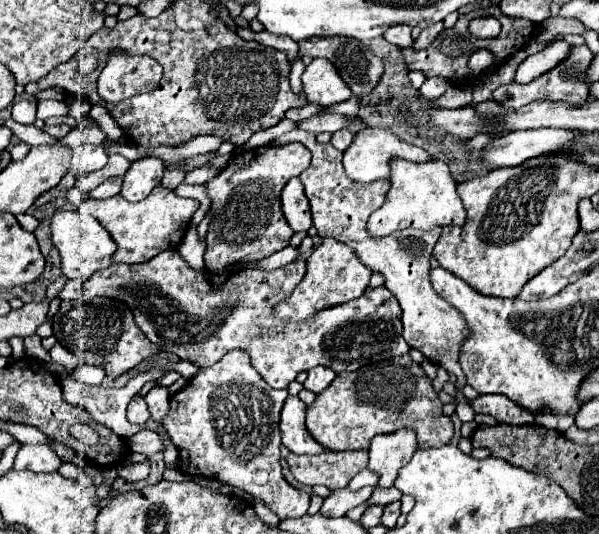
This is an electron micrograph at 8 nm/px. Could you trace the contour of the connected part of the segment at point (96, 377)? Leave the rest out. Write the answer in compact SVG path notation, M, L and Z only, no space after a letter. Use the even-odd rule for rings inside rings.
M82 364L72 372L74 378L78 378L81 382L86 384L102 384L106 374L102 368L98 366L90 366L90 364Z

